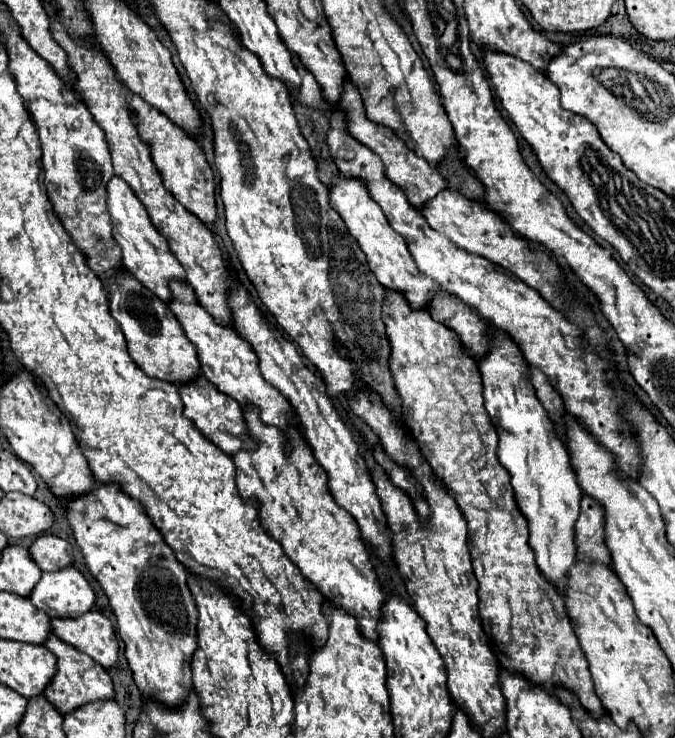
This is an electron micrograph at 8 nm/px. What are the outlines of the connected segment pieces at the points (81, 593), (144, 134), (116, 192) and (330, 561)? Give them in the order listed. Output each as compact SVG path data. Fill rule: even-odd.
M69 567L61 569L61 573L43 573L29 599L49 615L79 617L93 607L95 593L83 575Z
M131 95L129 107L135 113L139 137L149 145L153 163L163 179L163 185L175 195L175 199L191 211L195 217L199 217L205 225L213 225L217 219L217 205L215 205L215 179L213 169L209 167L203 149L197 145L195 139L183 133L177 125L171 125L171 121L159 113L157 109L149 107L141 97Z
M113 177L107 185L107 205L109 205L111 219L113 219L113 235L119 243L119 247L123 249L123 265L127 267L127 271L133 277L137 277L137 281L143 287L147 287L151 293L161 297L161 301L169 303L171 301L169 283L171 281L187 283L185 269L179 265L179 261L169 251L169 243L153 227L153 223L147 217L145 207L137 199L137 195L119 177Z
M245 409L245 419L257 441L257 449L241 451L233 457L239 493L243 499L259 499L261 523L281 543L285 555L317 585L329 603L357 619L357 629L365 639L377 643L377 623L385 597L355 519L331 499L327 475L297 429L289 437L293 453L285 457L285 435L281 435L281 429L261 425L257 409Z

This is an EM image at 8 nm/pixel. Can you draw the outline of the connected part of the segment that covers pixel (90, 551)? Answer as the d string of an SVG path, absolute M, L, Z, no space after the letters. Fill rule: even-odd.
M97 483L97 487L89 493L89 495L83 495L83 497L77 497L73 501L67 503L67 519L73 527L73 533L75 533L75 539L77 539L77 545L81 547L83 555L85 555L85 563L87 563L87 569L89 573L97 579L97 583L101 585L101 589L105 591L105 595L109 597L109 605L117 617L117 625L119 625L119 635L125 643L125 657L129 661L129 667L133 671L133 681L135 685L139 687L141 691L141 697L143 699L151 699L161 703L161 705L167 705L171 709L175 709L177 705L183 705L185 699L191 695L193 691L193 681L191 681L191 657L193 653L197 651L197 605L195 605L195 599L187 587L187 569L181 567L181 563L175 559L173 551L165 545L163 537L157 535L157 529L153 529L153 523L149 523L147 515L145 515L145 509L141 509L141 503L135 501L135 499L129 499L129 495L125 495L119 485L101 485Z

